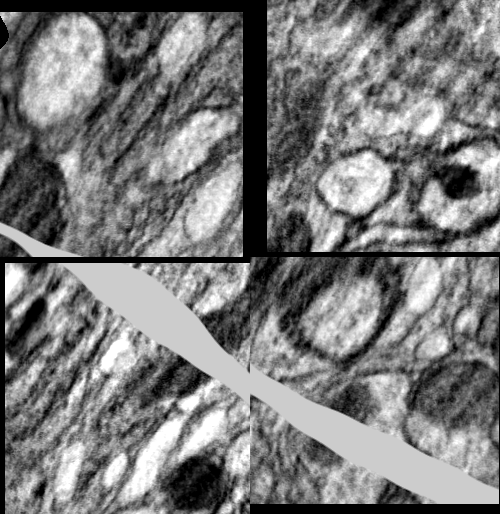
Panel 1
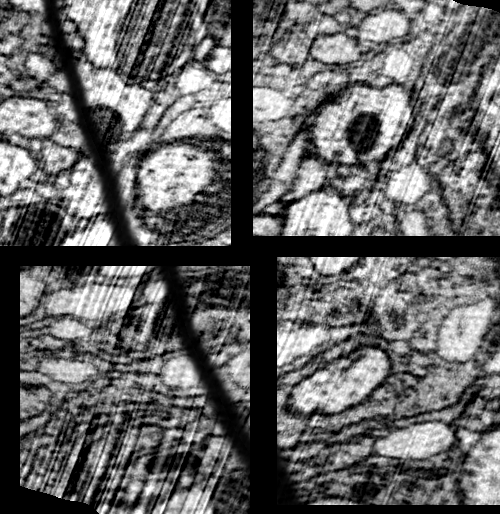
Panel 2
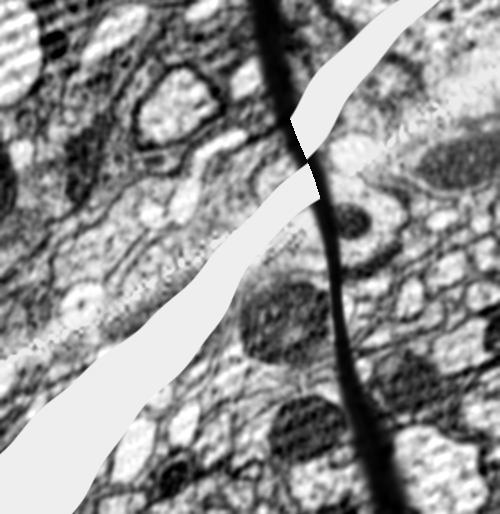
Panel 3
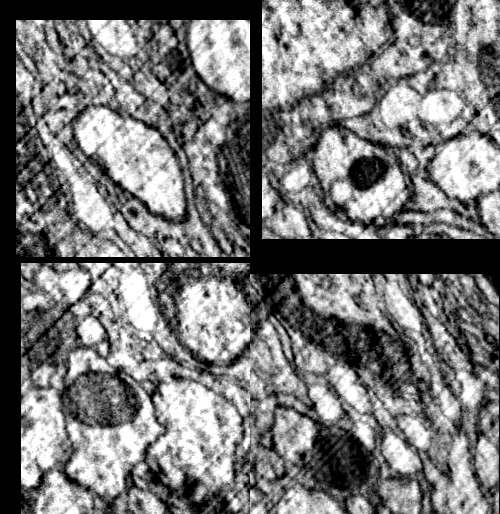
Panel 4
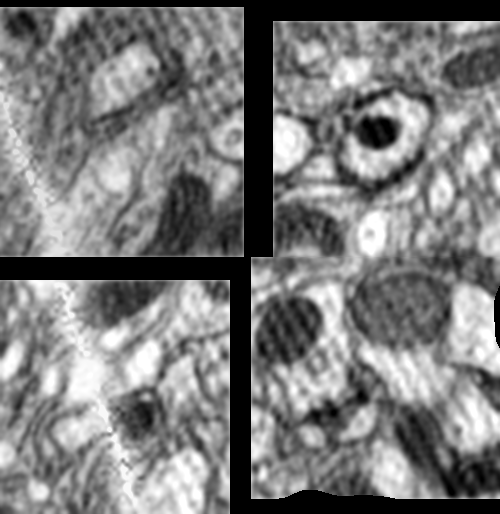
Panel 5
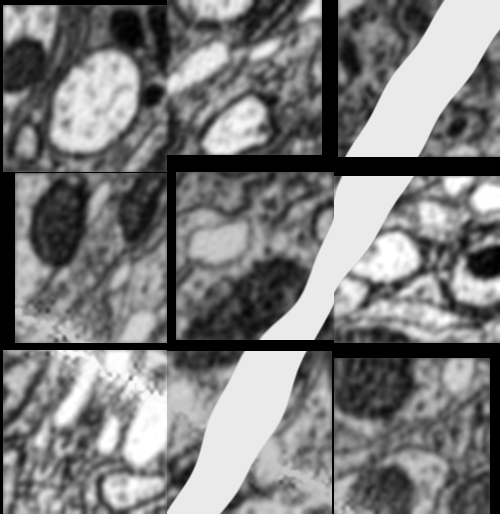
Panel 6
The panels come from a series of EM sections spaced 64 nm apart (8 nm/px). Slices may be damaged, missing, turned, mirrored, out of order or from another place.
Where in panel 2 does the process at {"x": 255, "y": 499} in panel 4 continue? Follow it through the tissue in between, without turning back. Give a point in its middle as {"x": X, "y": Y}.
{"x": 29, "y": 118}

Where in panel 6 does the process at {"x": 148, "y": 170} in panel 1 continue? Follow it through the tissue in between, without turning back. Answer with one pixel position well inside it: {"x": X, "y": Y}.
{"x": 243, "y": 124}

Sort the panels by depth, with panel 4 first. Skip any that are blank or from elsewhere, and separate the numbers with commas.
4, 1, 2, 5, 3, 6

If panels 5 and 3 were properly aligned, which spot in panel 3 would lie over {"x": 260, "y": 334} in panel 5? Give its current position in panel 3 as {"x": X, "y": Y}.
{"x": 274, "y": 431}

